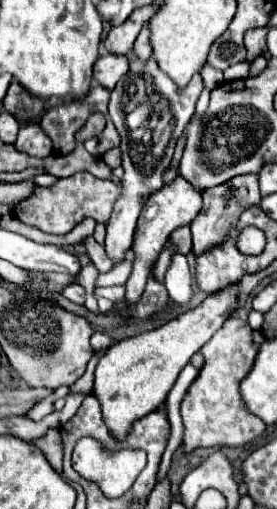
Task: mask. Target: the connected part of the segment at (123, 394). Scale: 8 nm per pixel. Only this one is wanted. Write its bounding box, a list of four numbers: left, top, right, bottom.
[94,284,238,440]

